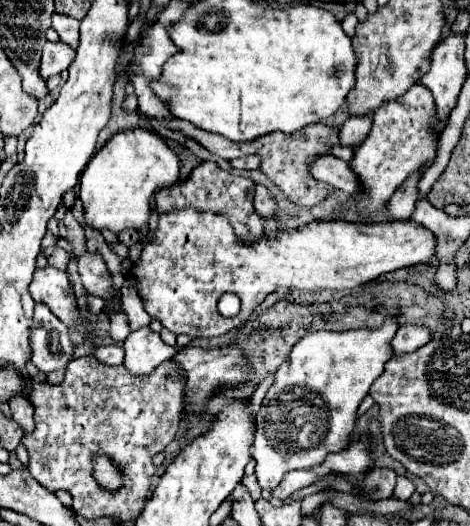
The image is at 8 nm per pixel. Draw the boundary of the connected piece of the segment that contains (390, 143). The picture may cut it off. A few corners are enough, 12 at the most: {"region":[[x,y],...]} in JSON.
{"region":[[422,85],[374,111],[350,163],[366,217],[436,157]]}

